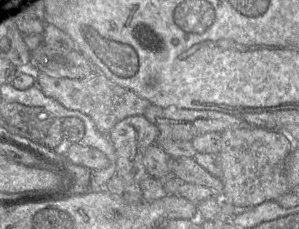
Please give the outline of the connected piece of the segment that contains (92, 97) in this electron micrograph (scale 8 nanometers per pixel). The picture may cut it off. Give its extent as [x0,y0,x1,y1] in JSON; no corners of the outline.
[36,72,151,135]

